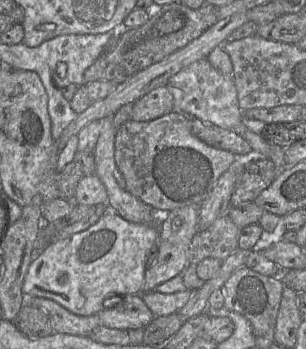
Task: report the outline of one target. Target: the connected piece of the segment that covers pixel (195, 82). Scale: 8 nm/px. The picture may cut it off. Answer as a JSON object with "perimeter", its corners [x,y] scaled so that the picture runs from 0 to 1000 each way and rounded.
{"perimeter":[[[676,166],[637,175],[565,215],[546,244],[565,275],[565,318],[686,350],[722,367],[752,372],[801,398],[837,444],[892,464],[905,501],[931,481],[925,424],[873,410],[856,390],[810,372],[791,352],[794,321],[778,304],[775,258],[758,221],[712,206]]]}

